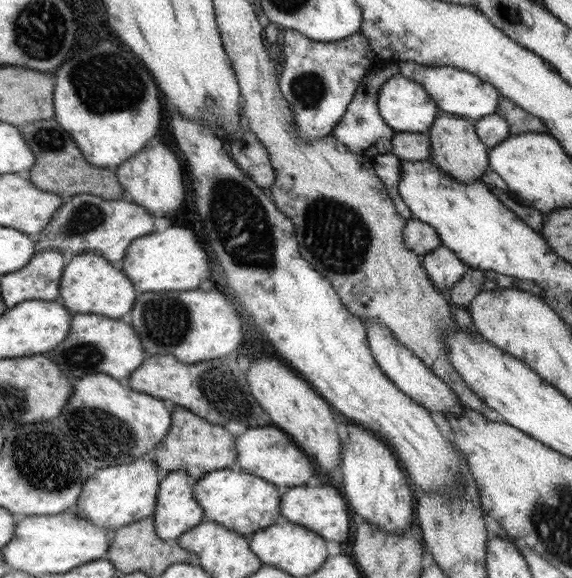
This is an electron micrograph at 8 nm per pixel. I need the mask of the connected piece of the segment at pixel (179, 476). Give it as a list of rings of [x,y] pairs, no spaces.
[[[185,471],[169,472],[158,491],[158,507],[153,519],[162,539],[178,539],[206,519],[195,498],[197,480]]]

